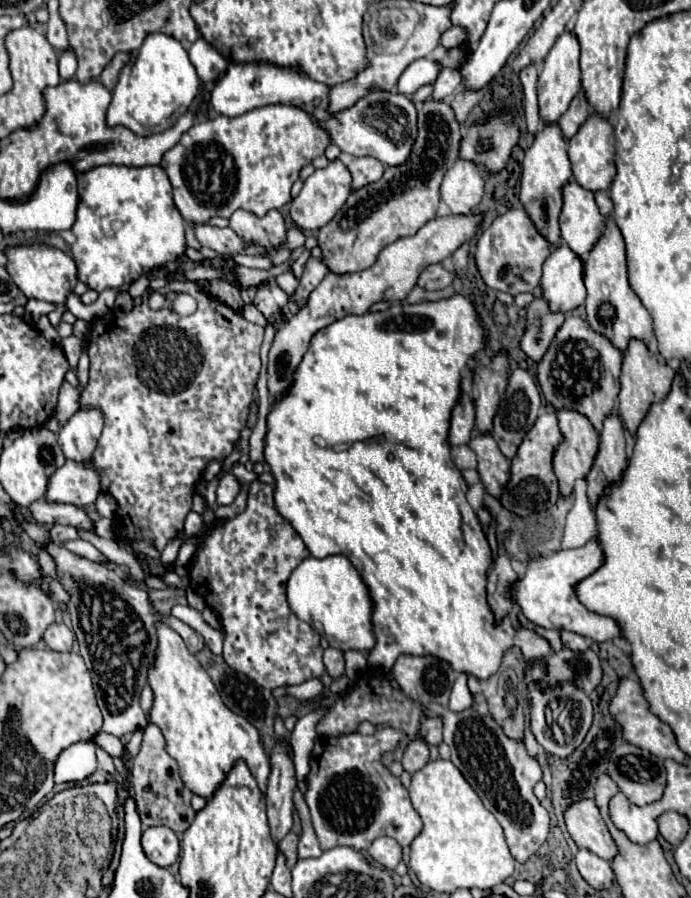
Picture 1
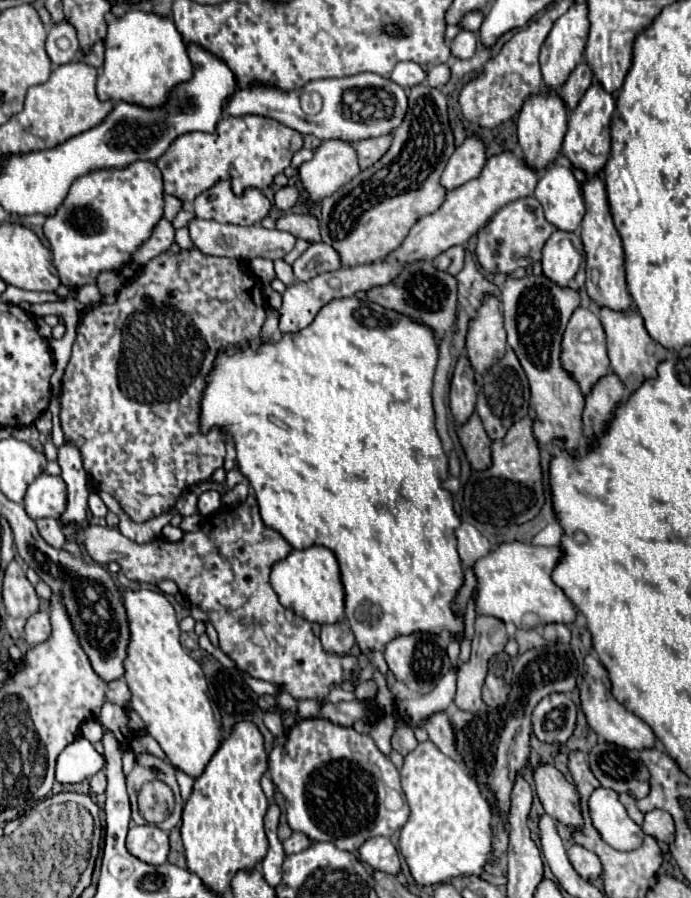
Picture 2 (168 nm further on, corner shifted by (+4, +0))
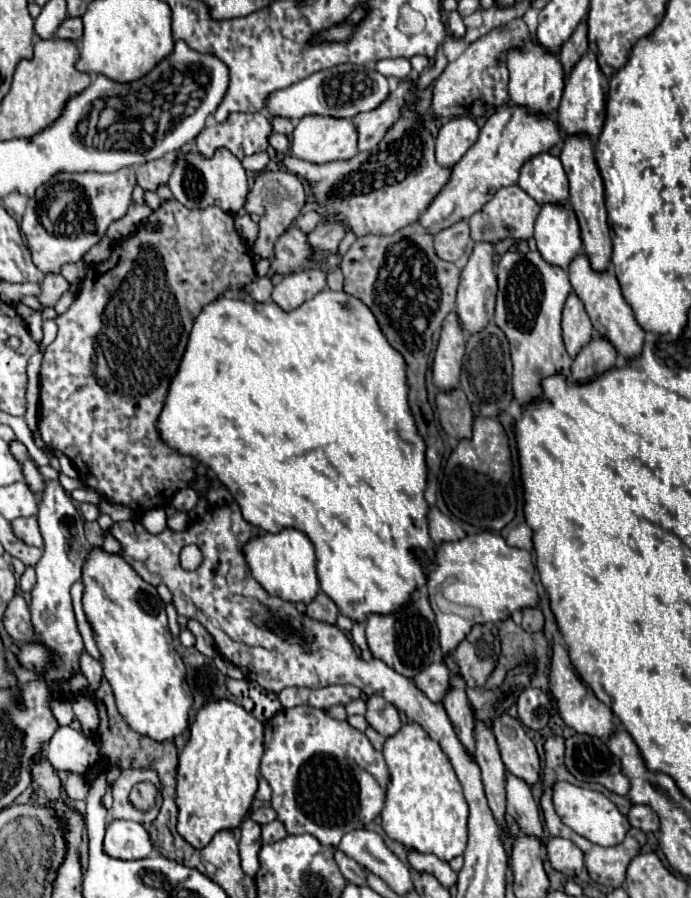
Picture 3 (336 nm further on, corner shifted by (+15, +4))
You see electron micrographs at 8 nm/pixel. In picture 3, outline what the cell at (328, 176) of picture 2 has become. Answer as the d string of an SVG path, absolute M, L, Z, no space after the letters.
M306 116L302 118L292 132L292 156L312 162L312 164L328 164L336 160L350 160L358 154L356 148L356 128L352 120L336 120L328 116Z

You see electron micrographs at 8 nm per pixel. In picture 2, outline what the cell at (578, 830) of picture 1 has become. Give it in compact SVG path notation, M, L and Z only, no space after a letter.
M539 762L533 770L535 792L545 808L545 812L563 822L565 826L583 824L579 812L579 796L575 796L575 786L565 780L565 776L553 766Z

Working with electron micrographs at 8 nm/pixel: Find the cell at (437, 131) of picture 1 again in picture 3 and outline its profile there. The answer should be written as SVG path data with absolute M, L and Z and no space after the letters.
M440 52L436 56L436 64L426 68L422 74L414 76L414 92L416 98L404 104L400 118L380 140L378 148L368 152L358 152L348 162L332 162L324 166L316 166L294 156L284 158L284 166L288 172L302 176L308 182L308 190L318 202L318 214L322 222L340 224L346 232L354 236L392 236L400 228L414 224L418 216L428 208L434 196L442 190L442 186L450 178L450 170L444 170L434 160L434 136L424 128L420 114L414 110L420 100L422 90L426 90L438 72L446 68L446 58Z

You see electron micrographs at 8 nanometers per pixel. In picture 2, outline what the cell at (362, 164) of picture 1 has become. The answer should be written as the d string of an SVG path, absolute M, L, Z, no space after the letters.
M391 134L377 136L377 138L365 138L365 140L355 142L355 150L359 154L359 166L369 168L389 150L389 146L391 146Z

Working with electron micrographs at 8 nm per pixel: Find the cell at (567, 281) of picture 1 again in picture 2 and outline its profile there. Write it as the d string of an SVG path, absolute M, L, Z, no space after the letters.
M555 230L543 248L543 274L557 284L579 290L585 284L585 258L579 232Z

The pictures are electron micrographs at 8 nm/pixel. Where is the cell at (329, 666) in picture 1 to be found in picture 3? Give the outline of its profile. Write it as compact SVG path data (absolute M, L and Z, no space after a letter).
M320 592L306 608L308 608L306 614L312 620L320 620L320 622L326 622L326 624L336 624L338 608L336 608L336 604L324 592Z

